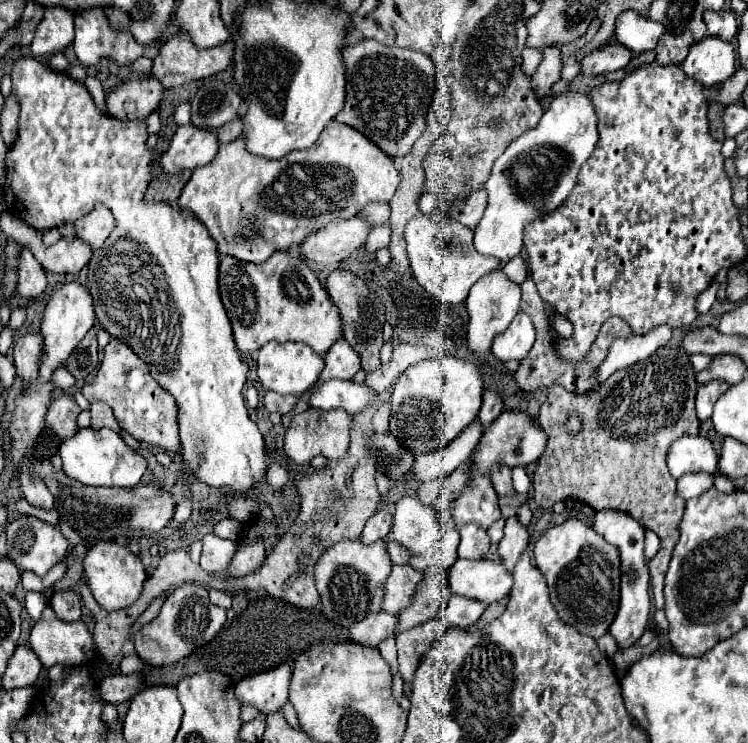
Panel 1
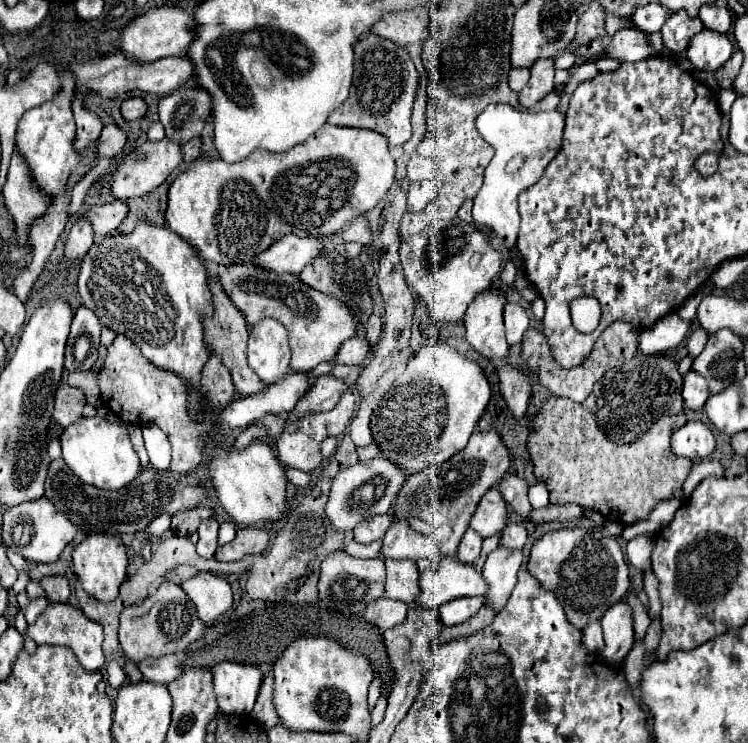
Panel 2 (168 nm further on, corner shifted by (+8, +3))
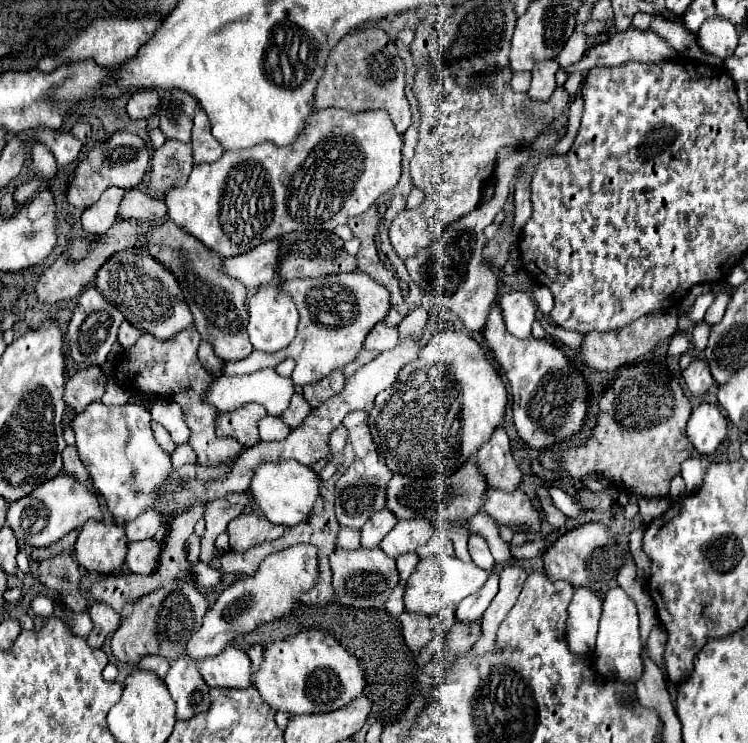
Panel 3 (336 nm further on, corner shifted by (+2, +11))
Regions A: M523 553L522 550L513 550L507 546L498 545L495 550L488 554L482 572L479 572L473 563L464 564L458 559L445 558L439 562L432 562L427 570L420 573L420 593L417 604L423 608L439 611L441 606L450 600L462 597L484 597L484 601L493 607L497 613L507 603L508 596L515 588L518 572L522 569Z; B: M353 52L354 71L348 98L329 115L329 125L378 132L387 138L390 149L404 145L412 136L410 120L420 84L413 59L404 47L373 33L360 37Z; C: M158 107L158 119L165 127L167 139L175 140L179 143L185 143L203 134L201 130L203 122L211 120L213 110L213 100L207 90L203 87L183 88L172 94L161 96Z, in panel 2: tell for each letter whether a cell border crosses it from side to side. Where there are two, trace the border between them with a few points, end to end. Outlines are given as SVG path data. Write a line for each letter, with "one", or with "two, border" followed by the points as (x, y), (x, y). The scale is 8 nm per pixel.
A: two, border (482, 572), (487, 583), (486, 594), (483, 596)
B: one
C: one

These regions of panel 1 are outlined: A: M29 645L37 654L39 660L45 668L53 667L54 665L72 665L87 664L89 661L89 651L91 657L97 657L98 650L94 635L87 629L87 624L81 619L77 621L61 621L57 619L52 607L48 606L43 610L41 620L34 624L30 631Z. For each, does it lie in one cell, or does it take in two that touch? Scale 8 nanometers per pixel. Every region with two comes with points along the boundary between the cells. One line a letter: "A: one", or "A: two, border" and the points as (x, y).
A: one

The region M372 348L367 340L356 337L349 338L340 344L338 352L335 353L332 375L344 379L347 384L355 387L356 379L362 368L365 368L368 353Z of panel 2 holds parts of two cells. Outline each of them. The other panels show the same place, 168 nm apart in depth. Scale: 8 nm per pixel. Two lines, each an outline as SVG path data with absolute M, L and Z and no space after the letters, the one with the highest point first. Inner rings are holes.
M349 338L340 344L332 362L334 365L358 366L368 359L371 350L367 340Z
M366 361L358 366L333 365L332 375L335 375L337 378L344 379L344 381L347 381L347 384L355 387L355 381L359 376L359 372L361 372L362 368L365 368L365 365Z

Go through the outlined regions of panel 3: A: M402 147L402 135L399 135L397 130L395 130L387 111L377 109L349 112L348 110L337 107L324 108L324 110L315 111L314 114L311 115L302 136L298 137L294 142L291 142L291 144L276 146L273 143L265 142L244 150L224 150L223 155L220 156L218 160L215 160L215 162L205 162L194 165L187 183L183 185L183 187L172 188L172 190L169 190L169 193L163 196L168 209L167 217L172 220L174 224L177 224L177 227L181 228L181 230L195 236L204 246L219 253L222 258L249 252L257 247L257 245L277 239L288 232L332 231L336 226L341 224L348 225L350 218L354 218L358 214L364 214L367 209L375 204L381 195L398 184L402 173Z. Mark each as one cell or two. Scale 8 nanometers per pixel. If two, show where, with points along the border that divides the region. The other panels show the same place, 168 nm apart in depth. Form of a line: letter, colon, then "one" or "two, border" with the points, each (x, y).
A: one

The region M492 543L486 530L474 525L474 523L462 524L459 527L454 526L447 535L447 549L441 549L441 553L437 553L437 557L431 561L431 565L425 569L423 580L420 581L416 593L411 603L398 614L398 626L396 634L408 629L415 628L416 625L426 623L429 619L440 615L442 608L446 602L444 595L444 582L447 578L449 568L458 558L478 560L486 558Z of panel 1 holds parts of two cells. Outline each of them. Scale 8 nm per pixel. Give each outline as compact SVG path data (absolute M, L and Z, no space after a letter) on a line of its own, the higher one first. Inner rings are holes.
M474 523L459 525L458 558L478 560L486 558L492 543L486 530Z
M454 526L447 535L447 549L441 549L441 553L437 553L437 557L425 569L423 580L420 581L413 600L399 612L396 634L440 615L446 602L444 582L449 568L458 559L459 543L459 527Z

